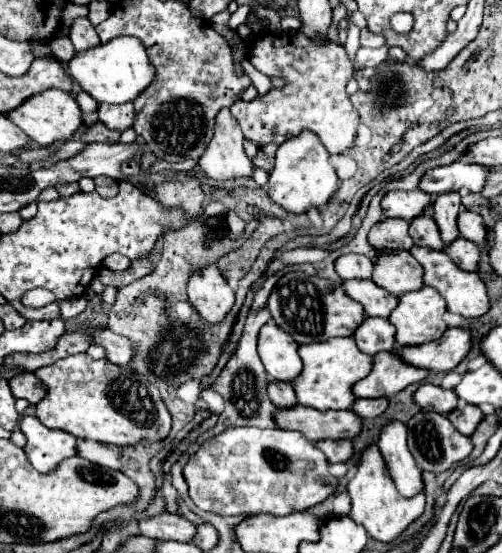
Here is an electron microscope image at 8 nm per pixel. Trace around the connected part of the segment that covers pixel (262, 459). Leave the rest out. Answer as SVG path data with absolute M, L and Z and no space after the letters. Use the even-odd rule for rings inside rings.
M231 427L203 441L183 467L183 477L189 485L189 497L193 503L215 515L289 515L325 501L339 485L339 481L327 471L325 455L299 431L257 427Z

